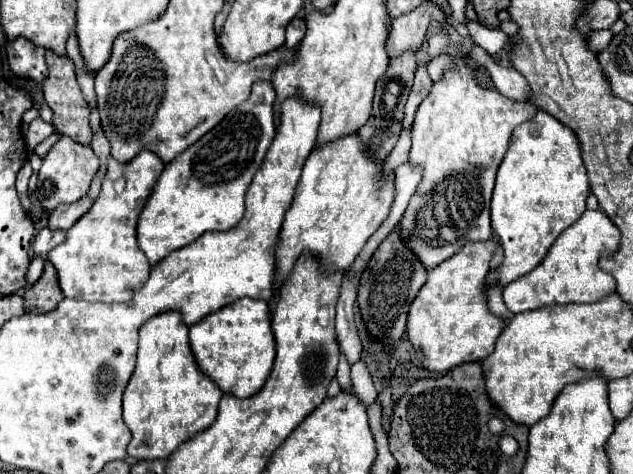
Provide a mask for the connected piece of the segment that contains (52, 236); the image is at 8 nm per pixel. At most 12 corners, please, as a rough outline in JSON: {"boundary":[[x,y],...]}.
{"boundary":[[44,227],[34,239],[34,253],[46,257],[54,245],[64,243],[66,231]]}

